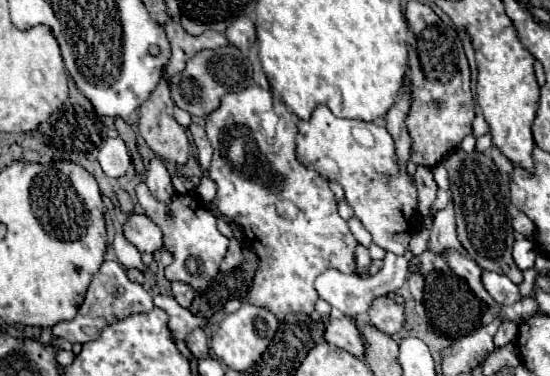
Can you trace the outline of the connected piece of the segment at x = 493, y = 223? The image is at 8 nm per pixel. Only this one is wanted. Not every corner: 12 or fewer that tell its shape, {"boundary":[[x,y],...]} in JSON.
{"boundary":[[483,153],[443,161],[457,237],[485,271],[511,257],[509,181]]}

